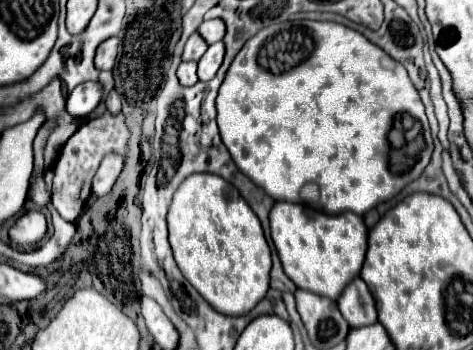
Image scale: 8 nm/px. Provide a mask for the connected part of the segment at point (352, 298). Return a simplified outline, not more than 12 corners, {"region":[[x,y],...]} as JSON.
{"region":[[360,277],[336,305],[350,327],[376,323],[374,297]]}

